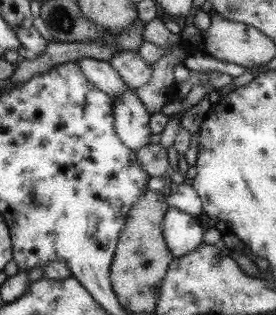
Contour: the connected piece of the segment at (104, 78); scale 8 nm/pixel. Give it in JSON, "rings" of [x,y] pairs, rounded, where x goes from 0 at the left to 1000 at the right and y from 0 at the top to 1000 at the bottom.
{"rings":[[[290,184],[275,203],[304,244],[413,324],[464,279],[391,194]]]}

